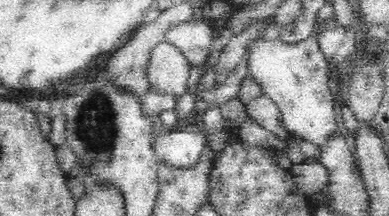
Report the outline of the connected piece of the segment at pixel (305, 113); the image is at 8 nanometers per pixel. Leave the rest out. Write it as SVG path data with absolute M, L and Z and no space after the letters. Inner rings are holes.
M261 38L252 41L247 48L247 64L249 74L253 74L263 88L263 94L275 101L280 110L280 122L287 132L290 132L298 142L307 142L323 152L328 143L337 134L341 125L337 122L337 105L332 97L331 87L328 85L329 64L326 61L315 38L309 38L297 45L289 45L275 38L273 41L263 41Z

